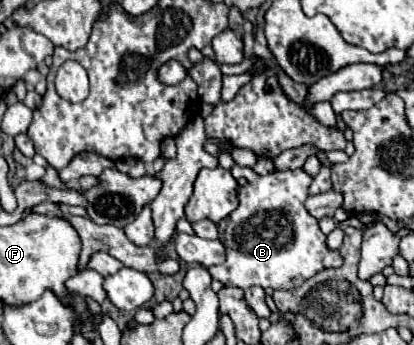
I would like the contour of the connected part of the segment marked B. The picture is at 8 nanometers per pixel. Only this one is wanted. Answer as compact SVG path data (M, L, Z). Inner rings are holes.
M237 164L230 171L234 178L239 175L245 178L247 185L239 189L239 207L219 223L219 237L225 245L227 259L209 269L213 279L219 279L225 287L239 289L253 285L263 289L295 289L307 277L327 267L343 265L341 253L329 249L327 235L321 233L317 219L305 209L311 177L303 169L271 171L265 177Z

